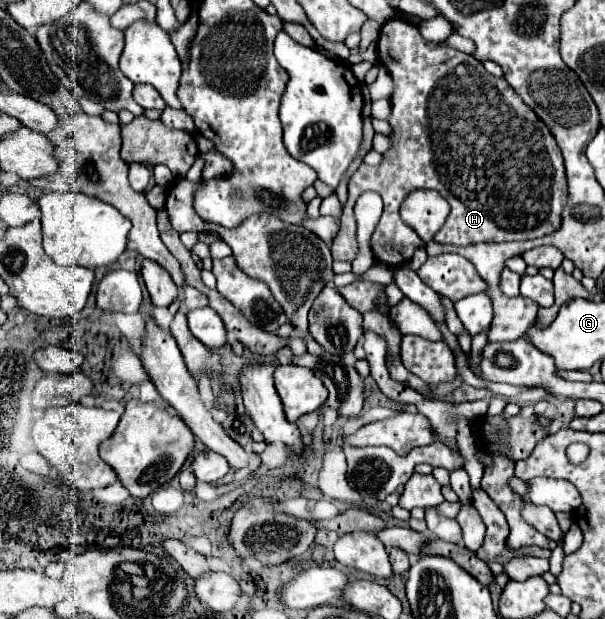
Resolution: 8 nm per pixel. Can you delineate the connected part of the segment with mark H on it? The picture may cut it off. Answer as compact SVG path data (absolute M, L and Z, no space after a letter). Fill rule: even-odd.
M392 18L386 22L386 26L382 26L380 30L380 38L378 38L378 54L380 54L380 62L384 64L384 68L392 74L394 78L394 94L392 94L392 114L390 114L390 126L392 126L392 150L388 154L384 154L384 162L380 166L366 166L362 164L350 178L348 182L348 204L344 206L344 216L342 216L342 228L340 228L340 234L336 236L336 240L332 242L330 250L332 250L332 257L334 260L352 262L358 254L358 240L356 240L356 220L354 220L354 204L356 204L356 198L366 192L366 190L374 190L378 192L382 198L384 198L384 212L382 212L382 218L372 234L372 240L370 240L370 248L372 248L372 254L376 258L376 262L384 264L384 266L404 266L408 264L408 260L412 258L414 250L416 248L422 248L422 240L420 236L400 218L400 204L404 202L404 198L418 190L418 188L428 188L428 190L436 190L440 192L448 204L450 204L450 214L444 222L444 226L436 232L434 240L440 242L440 244L456 244L456 246L470 246L470 244L478 244L478 242L504 242L504 240L534 240L534 238L540 238L544 234L550 234L554 232L558 226L560 226L560 212L562 212L562 206L566 202L566 176L564 176L564 162L562 162L562 154L560 154L560 148L554 140L554 136L550 134L550 130L546 128L546 124L542 124L542 120L538 120L538 116L520 100L520 96L506 84L504 78L494 78L492 74L488 74L482 66L482 62L478 62L474 56L470 54L464 54L460 50L454 50L450 46L442 46L442 44L432 44L432 42L426 42L418 28L406 20L400 20L400 18Z

